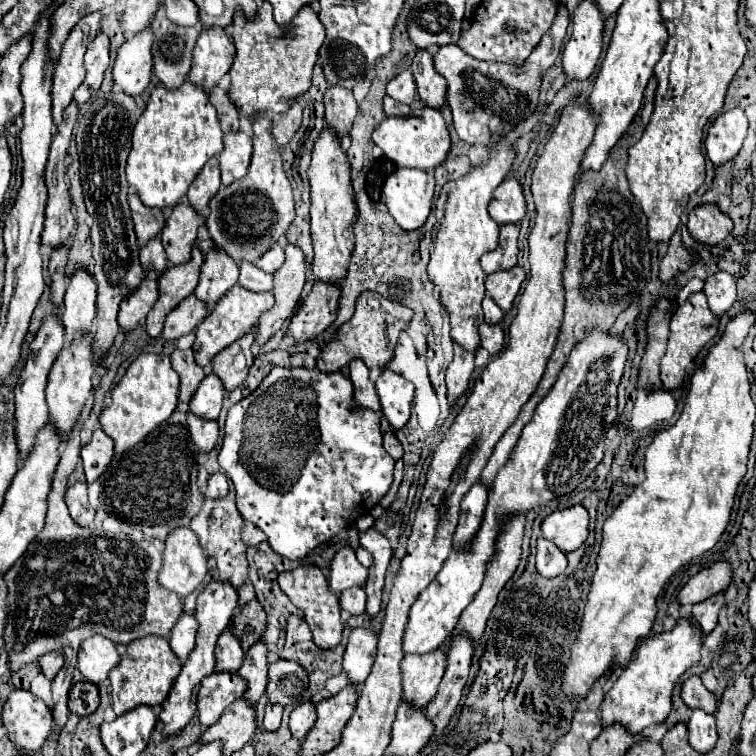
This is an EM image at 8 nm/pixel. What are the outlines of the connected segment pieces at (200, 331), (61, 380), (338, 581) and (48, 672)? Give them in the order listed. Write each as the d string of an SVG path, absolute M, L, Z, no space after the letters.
M235 284L213 308L213 312L197 326L197 340L193 344L195 360L199 366L207 366L215 354L231 346L235 340L245 336L253 326L257 326L259 316L267 310L271 310L275 304L275 298L271 292L251 292L239 284Z
M75 340L73 344L67 344L59 356L57 362L53 364L49 372L49 382L47 382L47 406L49 406L49 422L59 434L61 442L67 442L67 436L79 422L79 416L87 404L87 398L91 396L93 390L93 372L95 364L91 358L91 342L85 340Z
M351 546L341 548L335 554L335 558L331 560L329 584L331 584L333 592L343 592L343 590L353 588L353 586L365 588L365 584L367 584L367 568L363 568L357 562L355 550Z
M47 652L45 656L41 656L41 670L47 678L55 678L55 674L61 670L61 666L65 664L65 656L61 652Z

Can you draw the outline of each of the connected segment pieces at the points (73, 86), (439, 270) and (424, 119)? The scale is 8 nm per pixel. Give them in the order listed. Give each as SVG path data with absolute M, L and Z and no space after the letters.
M93 12L87 14L77 26L69 32L61 56L55 66L53 74L53 122L59 126L63 122L63 112L73 100L73 92L79 88L79 84L85 80L85 64L83 56L87 50L87 44L97 36L101 26L101 14Z
M505 138L491 146L491 158L485 166L475 166L469 174L459 180L447 182L441 188L441 194L435 202L437 224L433 232L431 260L427 266L429 280L441 292L441 304L449 314L451 338L455 344L461 344L467 352L477 352L479 344L479 326L483 324L481 300L485 296L485 278L487 274L479 266L481 254L497 248L499 226L489 218L487 206L491 202L493 190L505 180L511 162L515 156L515 144Z
M417 108L409 116L393 116L385 118L373 132L373 142L385 152L387 158L391 158L397 166L405 168L419 168L425 172L435 170L437 166L445 164L447 154L451 150L451 138L449 130L445 126L443 114L437 108Z

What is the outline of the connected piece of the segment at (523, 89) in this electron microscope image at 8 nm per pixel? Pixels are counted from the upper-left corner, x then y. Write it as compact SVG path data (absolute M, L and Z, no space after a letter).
M561 6L553 26L533 48L523 66L473 60L473 56L467 56L457 44L447 44L435 54L435 70L447 80L447 102L453 112L455 130L463 142L489 146L493 140L509 136L523 120L531 116L531 112L537 110L541 78L559 56L567 26L569 12Z

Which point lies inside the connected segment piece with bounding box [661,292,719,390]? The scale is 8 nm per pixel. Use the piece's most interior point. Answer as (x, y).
(693, 324)

